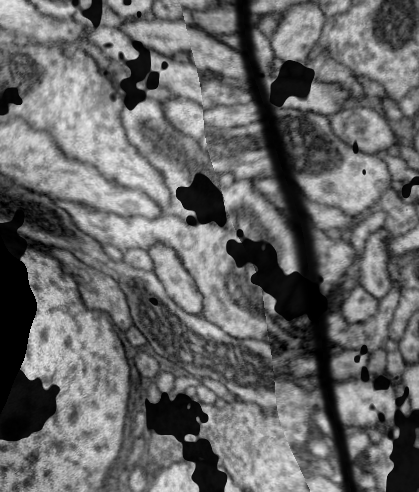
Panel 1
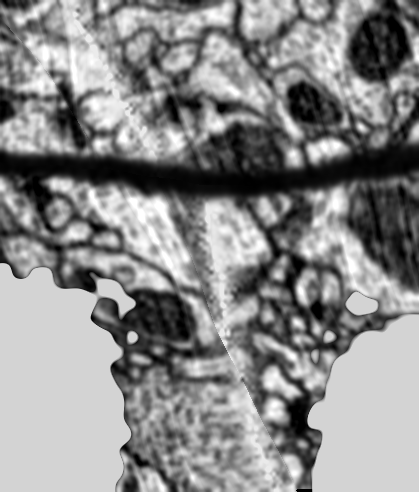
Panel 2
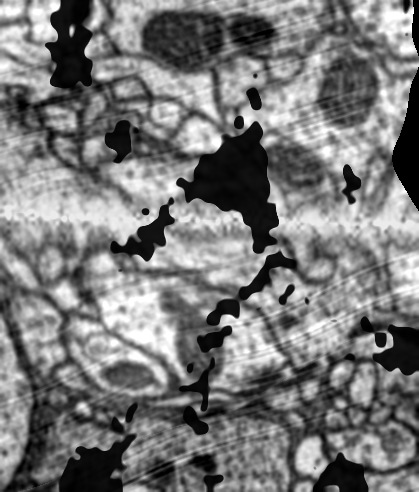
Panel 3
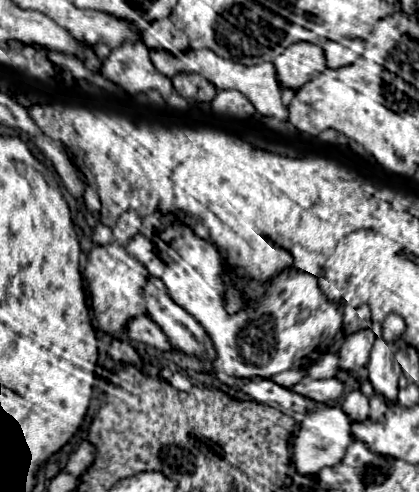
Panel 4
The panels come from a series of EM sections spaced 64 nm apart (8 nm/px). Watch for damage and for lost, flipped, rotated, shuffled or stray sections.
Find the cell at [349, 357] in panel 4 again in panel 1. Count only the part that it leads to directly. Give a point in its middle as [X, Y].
[360, 307]

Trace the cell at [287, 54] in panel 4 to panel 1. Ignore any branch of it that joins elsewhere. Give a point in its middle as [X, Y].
[300, 30]

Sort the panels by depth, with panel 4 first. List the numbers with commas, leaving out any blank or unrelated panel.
4, 3, 2, 1

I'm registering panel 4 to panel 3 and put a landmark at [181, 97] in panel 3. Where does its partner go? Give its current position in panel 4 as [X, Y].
[240, 88]

